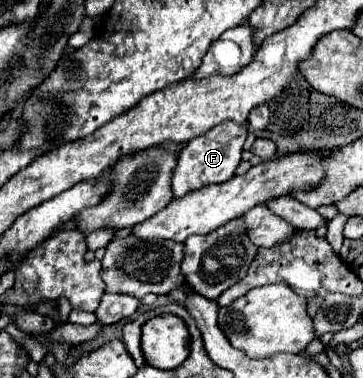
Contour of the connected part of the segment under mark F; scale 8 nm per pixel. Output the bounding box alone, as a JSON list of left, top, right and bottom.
[172,123,248,197]

